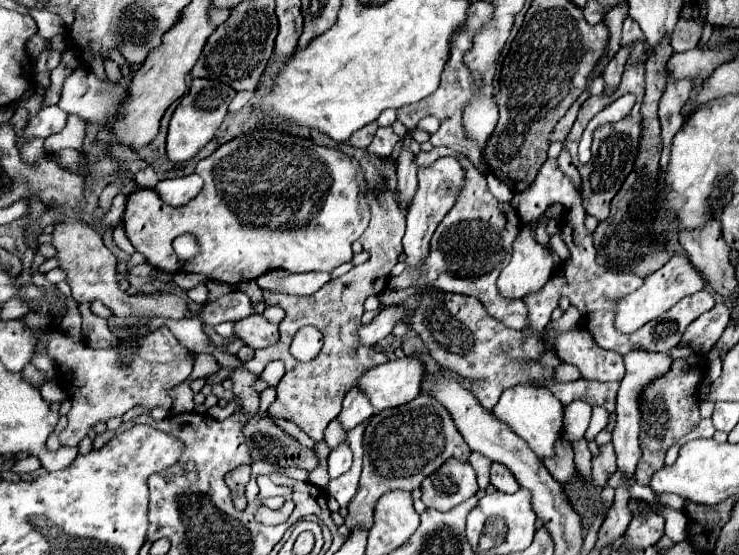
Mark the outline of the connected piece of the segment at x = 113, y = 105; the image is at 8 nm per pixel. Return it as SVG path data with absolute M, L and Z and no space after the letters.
M77 68L61 88L61 98L57 106L67 114L81 116L87 124L97 124L107 128L111 116L117 112L123 102L125 86L123 84L103 84L87 68Z

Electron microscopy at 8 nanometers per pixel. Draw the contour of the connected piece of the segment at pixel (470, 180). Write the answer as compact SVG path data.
M433 148L429 152L419 152L415 154L415 164L431 164L441 156L453 156L459 160L461 168L465 170L465 182L461 188L461 194L455 202L455 206L447 212L447 216L441 220L433 234L431 242L431 252L421 268L421 272L403 272L397 278L389 280L391 288L409 288L409 286L423 286L431 284L437 286L439 290L445 292L457 292L457 294L467 294L475 296L477 300L483 302L487 312L495 316L499 322L507 324L513 330L525 330L529 326L527 322L527 306L523 302L511 302L503 300L497 292L497 278L501 270L509 264L511 252L513 252L513 242L521 230L521 218L517 210L507 204L499 202L487 188L485 176L477 172L477 168L467 160L467 156L451 150L451 148Z

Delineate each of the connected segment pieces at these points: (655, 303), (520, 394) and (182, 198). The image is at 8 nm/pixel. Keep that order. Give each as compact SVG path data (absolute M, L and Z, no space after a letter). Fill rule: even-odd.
M675 254L663 268L659 268L657 272L647 276L641 288L637 288L635 292L631 292L629 296L625 296L619 302L619 308L617 308L617 330L621 330L623 334L631 334L631 332L639 330L641 326L645 326L647 322L663 316L681 298L691 296L691 294L695 294L695 292L699 292L703 288L705 288L705 280L697 272L697 268L693 264L689 264L689 258L685 258L683 254Z
M524 384L507 388L501 394L499 404L493 408L493 414L501 422L505 422L517 436L521 436L541 460L555 454L555 442L561 438L563 428L563 404L551 394L549 388Z
M197 174L173 178L173 180L161 180L153 188L159 198L169 206L185 206L189 200L193 200L203 186L203 180Z

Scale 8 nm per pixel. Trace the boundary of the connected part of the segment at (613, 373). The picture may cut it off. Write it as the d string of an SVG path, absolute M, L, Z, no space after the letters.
M571 330L557 334L555 352L561 358L561 362L575 364L581 370L583 378L593 376L587 380L619 382L625 374L621 354L597 348L593 336L585 330Z

